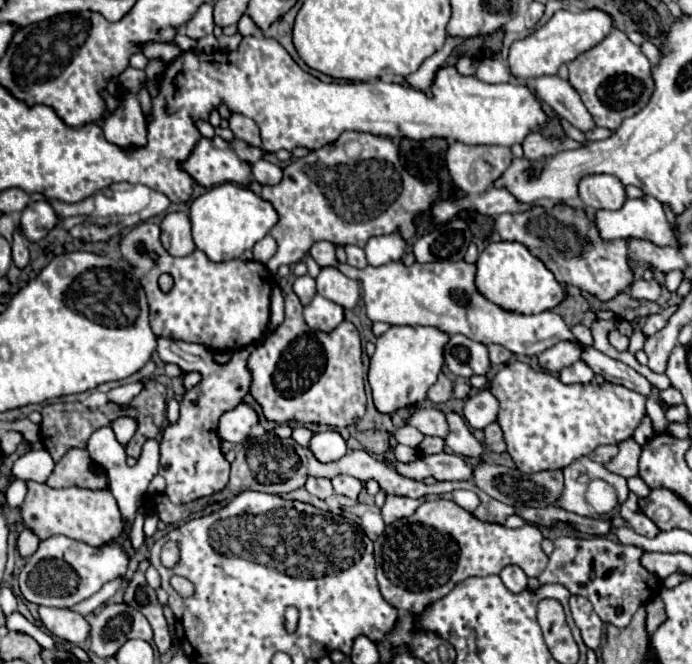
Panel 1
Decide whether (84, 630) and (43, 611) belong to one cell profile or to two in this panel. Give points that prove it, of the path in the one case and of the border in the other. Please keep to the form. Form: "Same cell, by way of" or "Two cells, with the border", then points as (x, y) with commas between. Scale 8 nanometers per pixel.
Same cell, by way of (64, 620)

